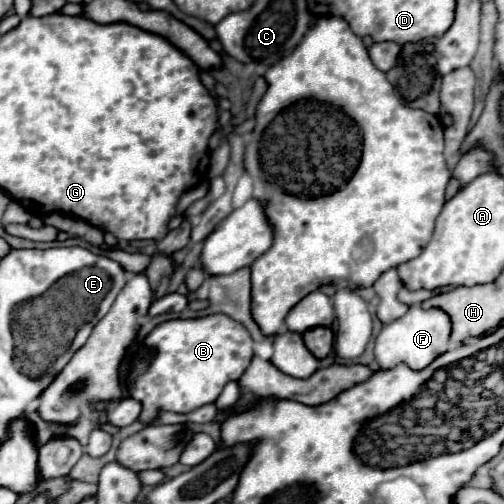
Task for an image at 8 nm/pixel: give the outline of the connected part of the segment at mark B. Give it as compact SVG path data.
M223 313L201 319L171 319L155 327L145 345L155 349L155 357L137 365L131 397L141 401L141 421L155 419L157 409L173 413L191 413L207 403L215 403L227 381L237 381L253 357L253 339L241 323Z

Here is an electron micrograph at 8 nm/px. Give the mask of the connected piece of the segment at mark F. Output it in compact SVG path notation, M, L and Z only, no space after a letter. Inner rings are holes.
M411 305L403 317L381 329L375 339L375 359L381 369L389 369L399 363L407 363L411 369L425 369L435 357L449 349L449 335L451 319L443 309L423 309L419 305Z

